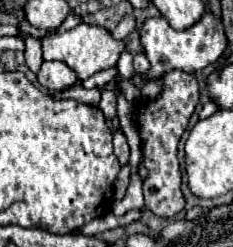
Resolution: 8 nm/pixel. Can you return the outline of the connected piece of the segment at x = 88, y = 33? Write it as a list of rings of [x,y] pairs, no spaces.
[[[80,23],[80,25],[72,27],[70,31],[62,33],[62,35],[48,33],[42,39],[42,51],[44,51],[44,59],[48,59],[48,61],[64,61],[70,69],[74,69],[78,79],[84,81],[84,79],[92,77],[94,73],[98,73],[102,69],[116,67],[116,61],[118,61],[120,53],[124,51],[124,41],[116,41],[104,27]]]

